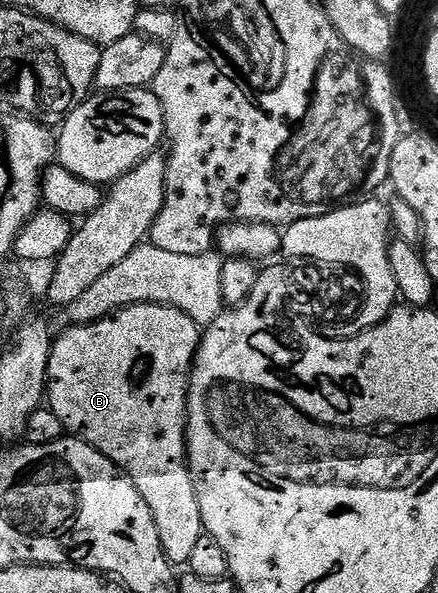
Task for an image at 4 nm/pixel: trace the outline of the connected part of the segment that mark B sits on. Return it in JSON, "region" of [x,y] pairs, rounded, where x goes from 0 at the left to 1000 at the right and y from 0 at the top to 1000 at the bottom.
{"region":[[[306,511],[299,518],[279,518],[260,524],[240,538],[224,538],[219,545],[167,548],[155,555],[160,558],[144,560],[132,572],[128,567],[116,578],[107,641],[110,691],[121,693],[126,703],[135,703],[135,710],[160,735],[226,757],[235,771],[253,776],[276,793],[279,801],[288,801],[304,813],[308,825],[317,825],[317,838],[336,845],[345,858],[345,872],[354,872],[354,892],[363,892],[363,919],[372,919],[372,933],[381,946],[393,949],[397,958],[420,958],[436,946],[436,933],[445,927],[454,906],[468,901],[463,872],[454,865],[454,838],[445,838],[445,818],[436,811],[422,752],[422,690],[432,668],[432,631],[441,627],[441,605],[450,600],[450,585],[459,580],[461,553],[452,551],[445,541],[436,541],[427,528],[409,528],[409,521],[390,521],[361,511]]]}

